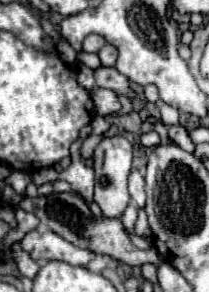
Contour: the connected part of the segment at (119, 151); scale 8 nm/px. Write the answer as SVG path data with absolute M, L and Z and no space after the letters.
M125 136L104 138L94 150L96 190L94 202L102 208L104 216L118 218L128 202L128 176L132 170L132 146Z

